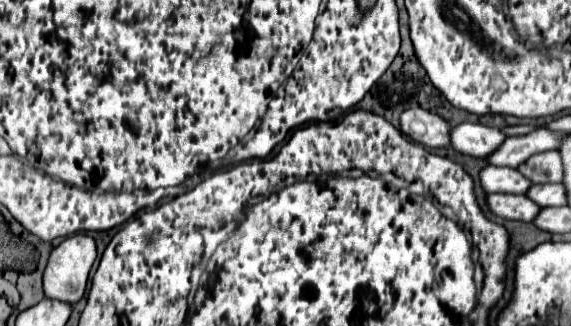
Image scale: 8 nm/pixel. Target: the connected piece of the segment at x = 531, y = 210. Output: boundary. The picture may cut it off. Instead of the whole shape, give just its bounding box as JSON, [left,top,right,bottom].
[487,194,541,222]

